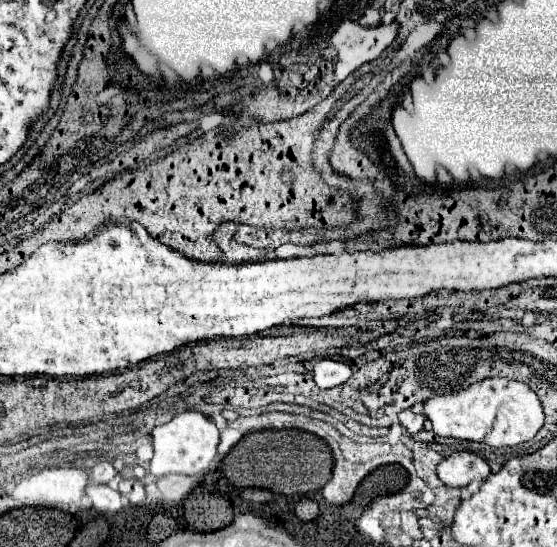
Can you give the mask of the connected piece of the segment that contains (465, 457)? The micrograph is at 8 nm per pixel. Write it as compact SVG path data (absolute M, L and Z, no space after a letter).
M454 452L438 464L438 478L450 488L464 488L474 480L486 480L488 474L486 460L472 452Z

